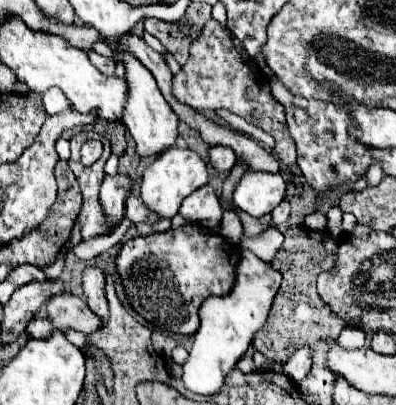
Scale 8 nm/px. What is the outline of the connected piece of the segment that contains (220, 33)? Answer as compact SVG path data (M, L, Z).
M211 19L205 23L205 29L197 41L191 45L189 61L181 67L181 71L173 77L173 95L193 107L195 111L213 111L213 109L229 109L231 113L241 115L249 123L261 127L275 139L273 155L283 165L295 165L295 143L287 131L285 111L275 97L271 97L269 79L261 73L261 69L247 57L241 41L219 21Z

